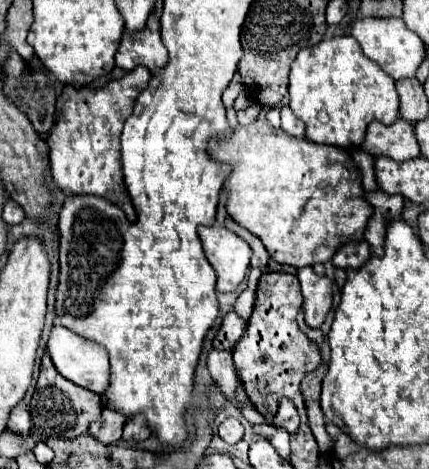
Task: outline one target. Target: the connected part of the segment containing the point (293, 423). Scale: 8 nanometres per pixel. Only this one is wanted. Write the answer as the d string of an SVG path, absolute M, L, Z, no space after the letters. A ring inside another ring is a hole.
M281 400L279 414L273 420L273 426L281 426L281 428L289 430L291 434L297 432L297 428L299 428L299 414L297 414L297 408L295 408L295 404L291 400Z

